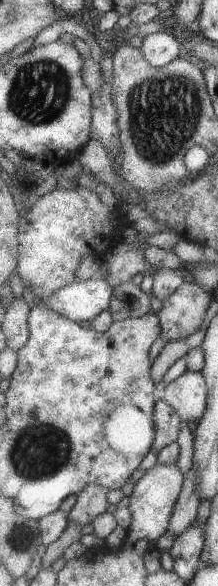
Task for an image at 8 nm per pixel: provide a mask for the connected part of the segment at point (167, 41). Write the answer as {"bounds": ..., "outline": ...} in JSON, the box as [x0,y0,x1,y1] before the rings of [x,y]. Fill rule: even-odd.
{"bounds":[141,32,185,67],"outline":[[[157,32],[144,37],[141,49],[154,67],[164,67],[182,55],[185,43],[170,32]]]}

